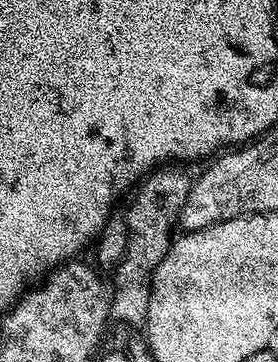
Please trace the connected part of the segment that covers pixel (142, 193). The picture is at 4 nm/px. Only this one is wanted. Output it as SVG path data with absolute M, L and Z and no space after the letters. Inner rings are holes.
M167 163L156 168L151 173L146 174L133 194L133 197L135 196L134 202L131 203L126 217L124 216L124 224L128 230L126 234L126 250L122 252L122 258L112 269L112 273L114 273L114 285L112 281L112 288L108 293L108 317L111 322L123 321L126 325L141 326L146 320L146 316L148 315L148 299L150 298L150 288L152 287L154 272L156 271L156 267L160 267L164 255L168 255L171 240L175 236L174 225L176 229L182 216L182 208L190 194L192 173L189 173L186 169L189 168L183 167L178 163Z

